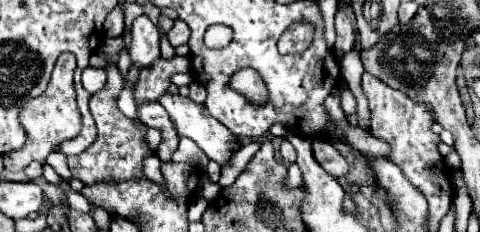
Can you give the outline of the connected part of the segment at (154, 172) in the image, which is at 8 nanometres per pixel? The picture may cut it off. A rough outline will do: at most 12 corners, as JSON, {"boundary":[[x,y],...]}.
{"boundary":[[155,155],[147,157],[143,163],[143,173],[147,179],[163,185],[159,171],[159,161]]}

